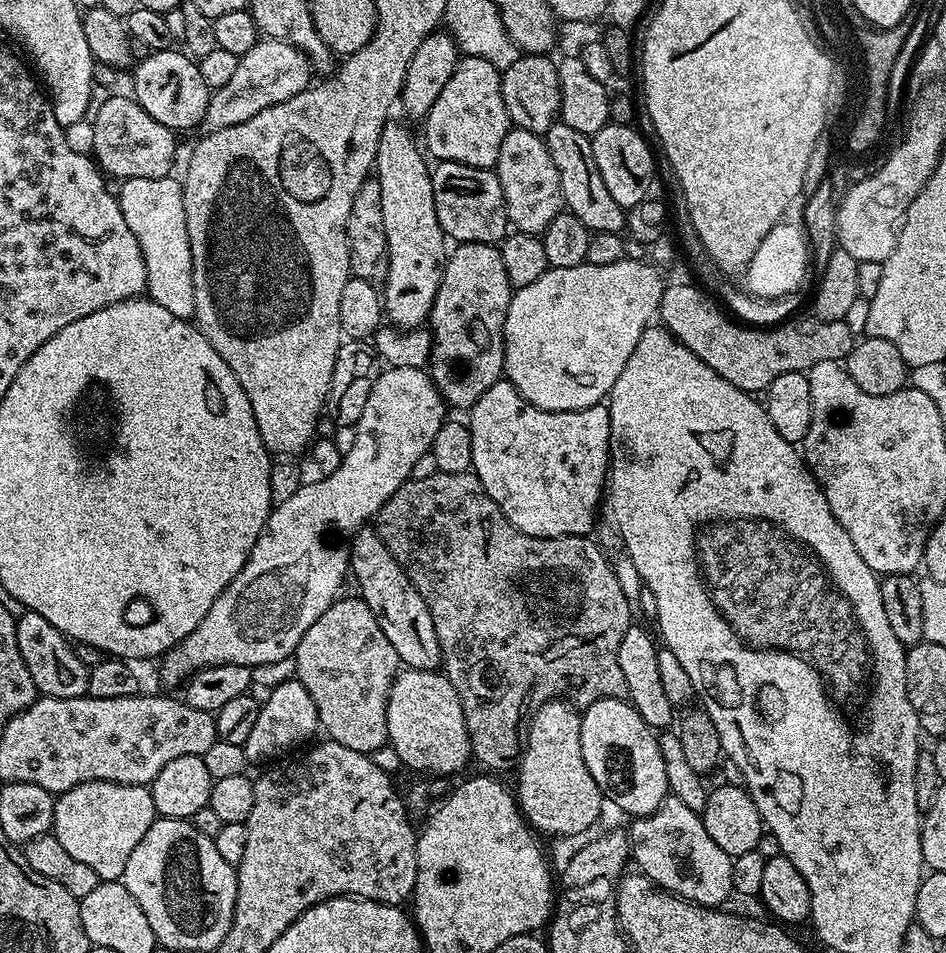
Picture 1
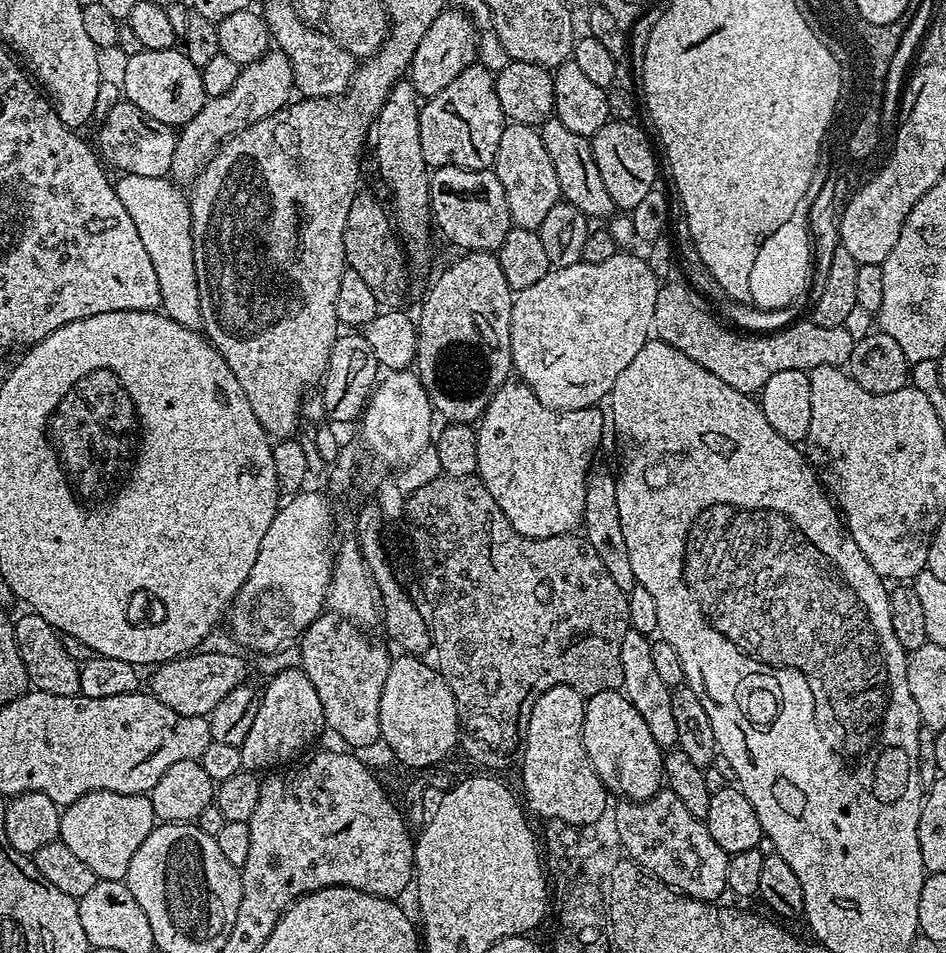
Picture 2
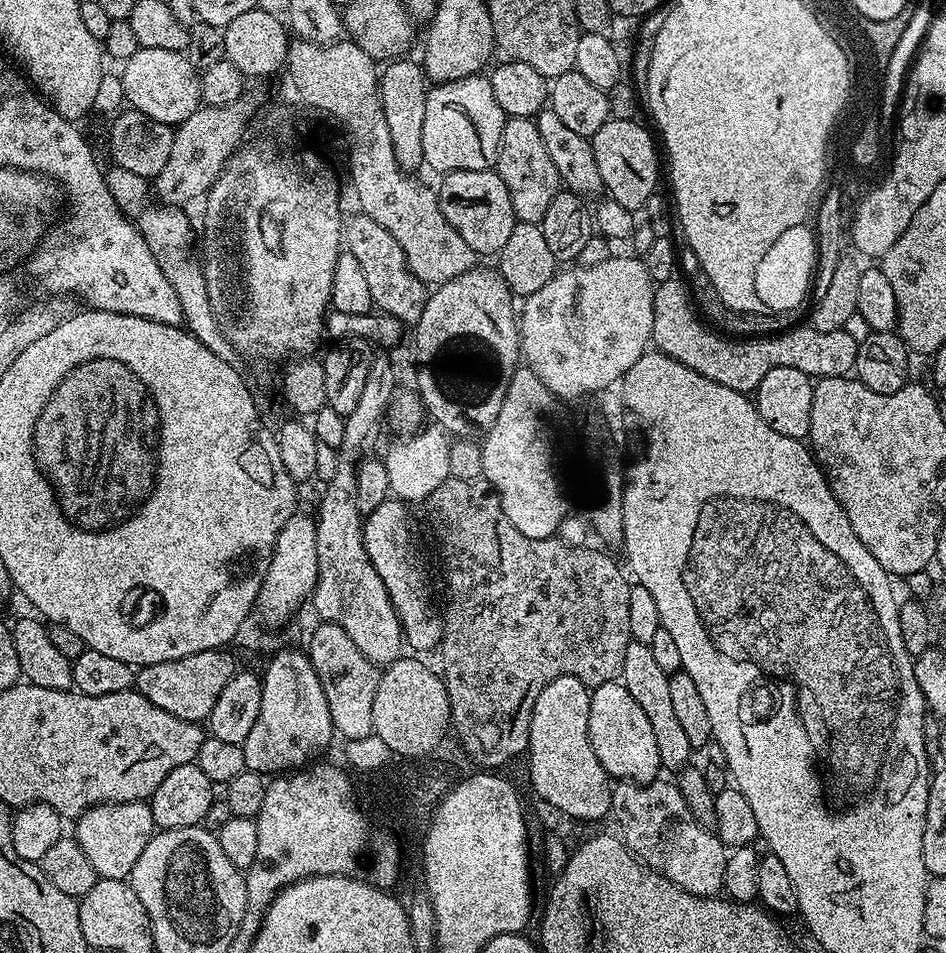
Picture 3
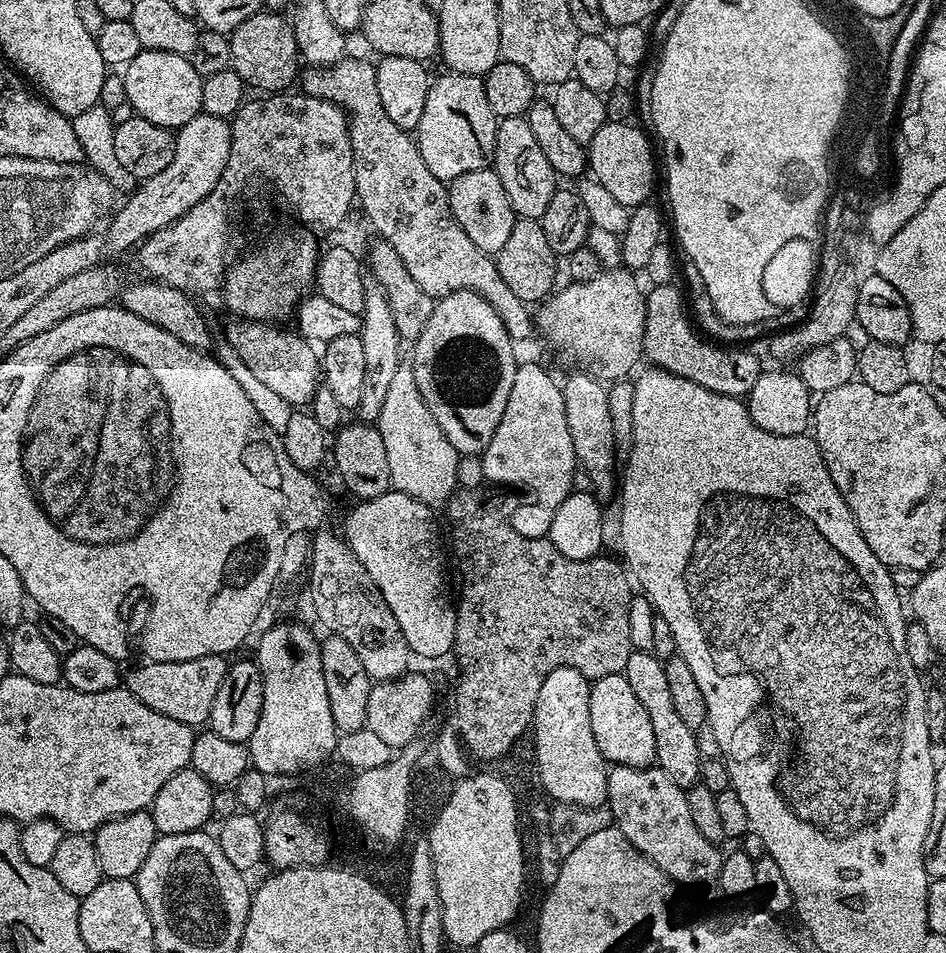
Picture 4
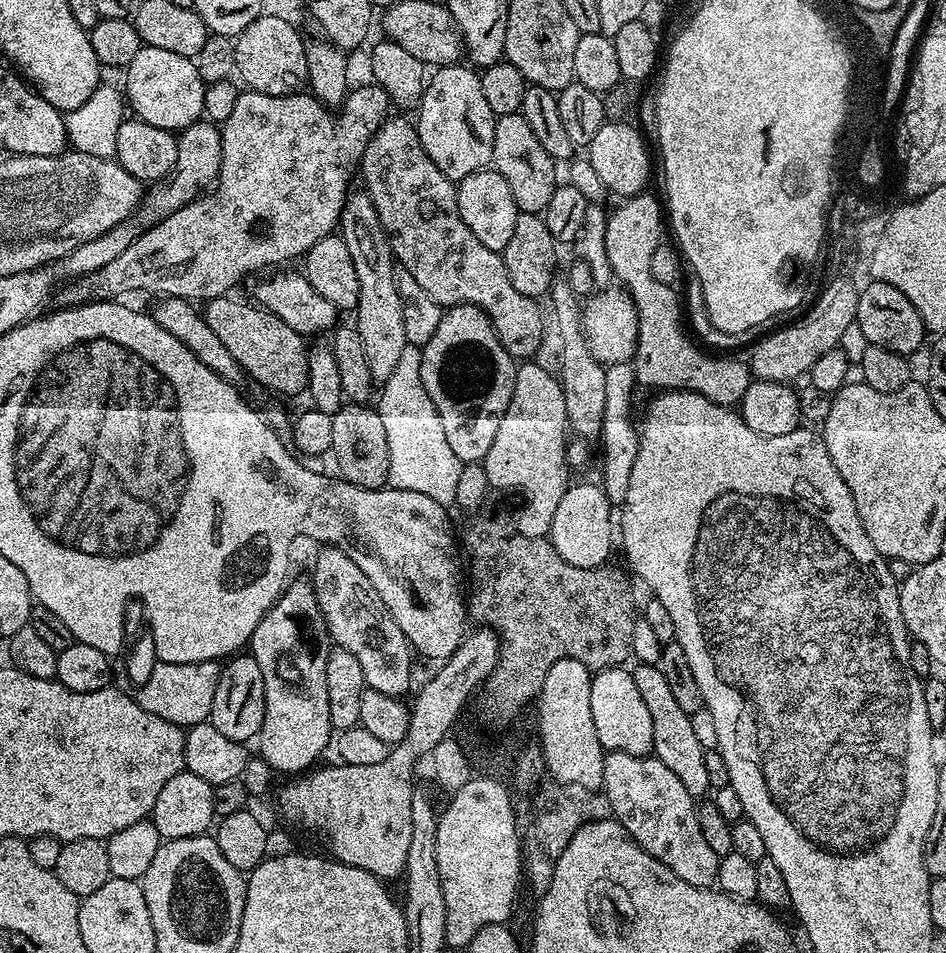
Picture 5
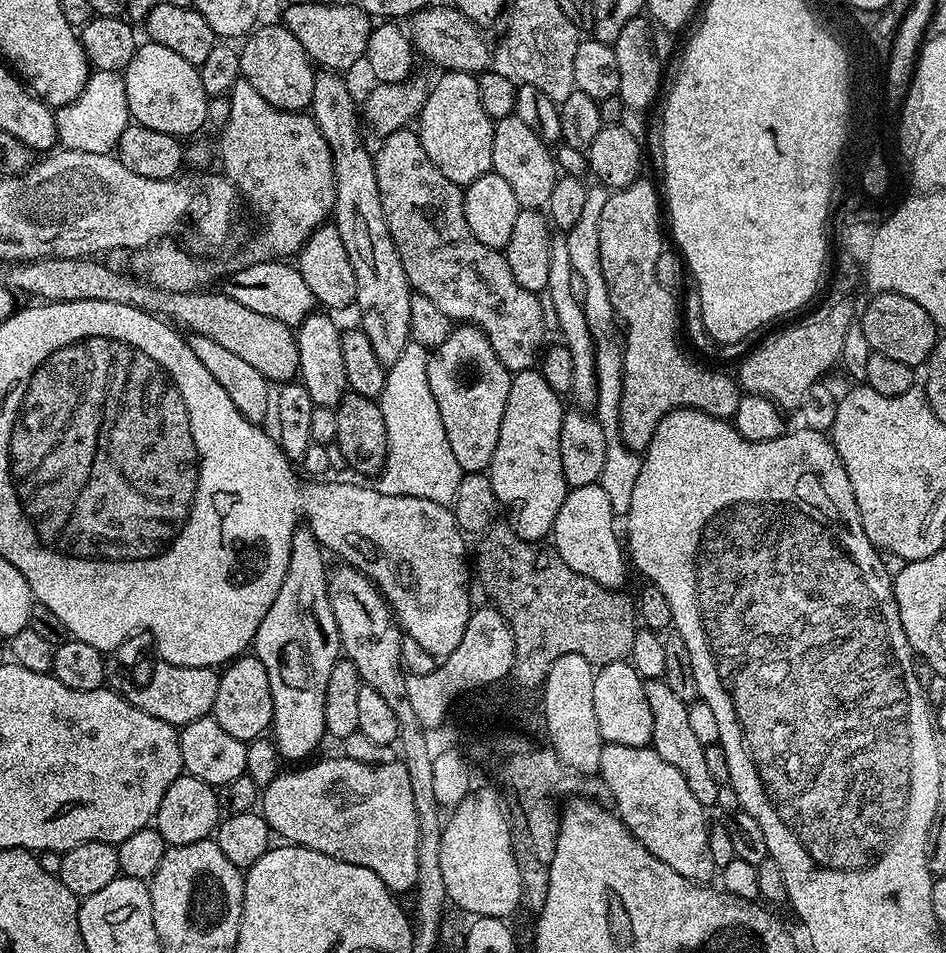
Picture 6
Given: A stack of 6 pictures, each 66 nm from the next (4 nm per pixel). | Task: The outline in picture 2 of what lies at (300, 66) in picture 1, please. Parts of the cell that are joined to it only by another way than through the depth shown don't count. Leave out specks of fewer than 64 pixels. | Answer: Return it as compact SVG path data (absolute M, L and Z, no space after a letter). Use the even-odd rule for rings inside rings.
M269 50L262 58L243 65L238 74L238 82L234 82L232 89L226 90L226 94L221 96L205 99L202 110L198 110L198 114L194 114L194 118L190 118L190 122L179 129L174 146L171 179L180 186L191 185L224 141L246 130L246 126L275 112L284 111L293 96L292 67L286 54Z

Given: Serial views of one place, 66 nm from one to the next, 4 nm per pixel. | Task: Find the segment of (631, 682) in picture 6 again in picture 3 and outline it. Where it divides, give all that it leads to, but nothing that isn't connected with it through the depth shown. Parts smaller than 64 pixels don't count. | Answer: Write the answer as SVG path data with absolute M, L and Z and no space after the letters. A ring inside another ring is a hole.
M611 680L602 686L591 689L590 702L590 742L598 762L608 771L609 777L620 782L651 784L661 775L658 758L658 742L654 742L654 729L646 718L642 706L634 702L630 690L620 680Z

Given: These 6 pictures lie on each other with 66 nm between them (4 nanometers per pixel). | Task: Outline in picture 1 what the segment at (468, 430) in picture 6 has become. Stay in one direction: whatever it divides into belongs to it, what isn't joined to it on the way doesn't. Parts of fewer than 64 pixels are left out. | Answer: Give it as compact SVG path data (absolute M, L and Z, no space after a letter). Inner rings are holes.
M457 243L453 248L456 249L447 253L442 282L432 303L430 375L449 409L471 410L474 402L505 375L503 330L514 289L506 278L506 266L502 266L502 254L497 245Z

